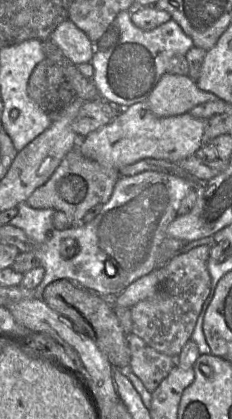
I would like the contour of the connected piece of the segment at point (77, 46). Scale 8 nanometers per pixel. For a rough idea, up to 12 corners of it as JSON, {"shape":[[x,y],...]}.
{"shape":[[69,19],[50,40],[75,65],[90,62],[95,43]]}

